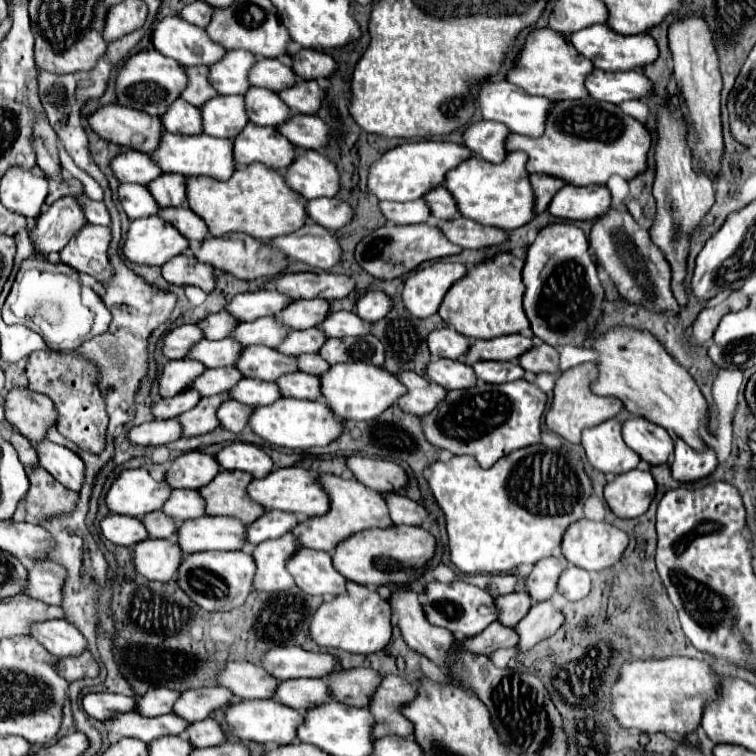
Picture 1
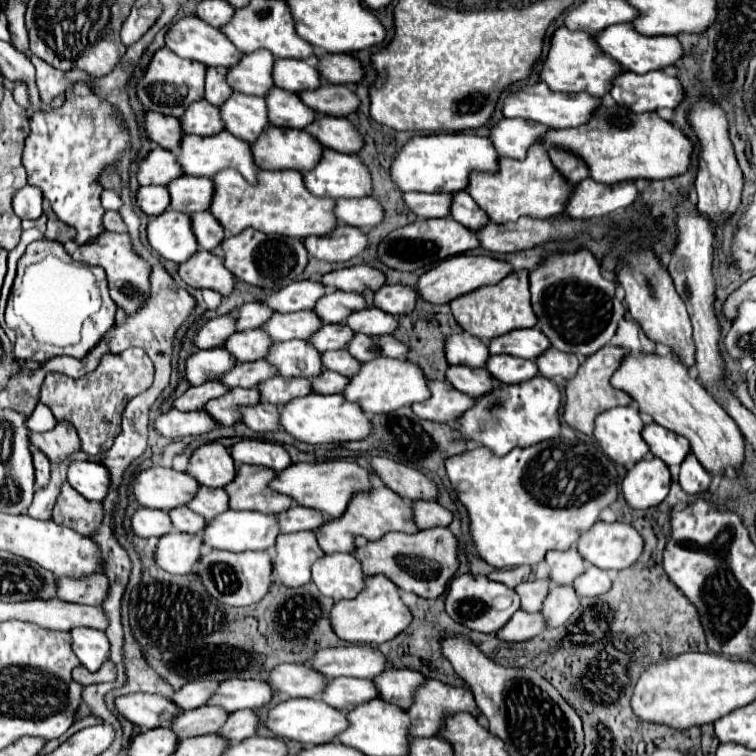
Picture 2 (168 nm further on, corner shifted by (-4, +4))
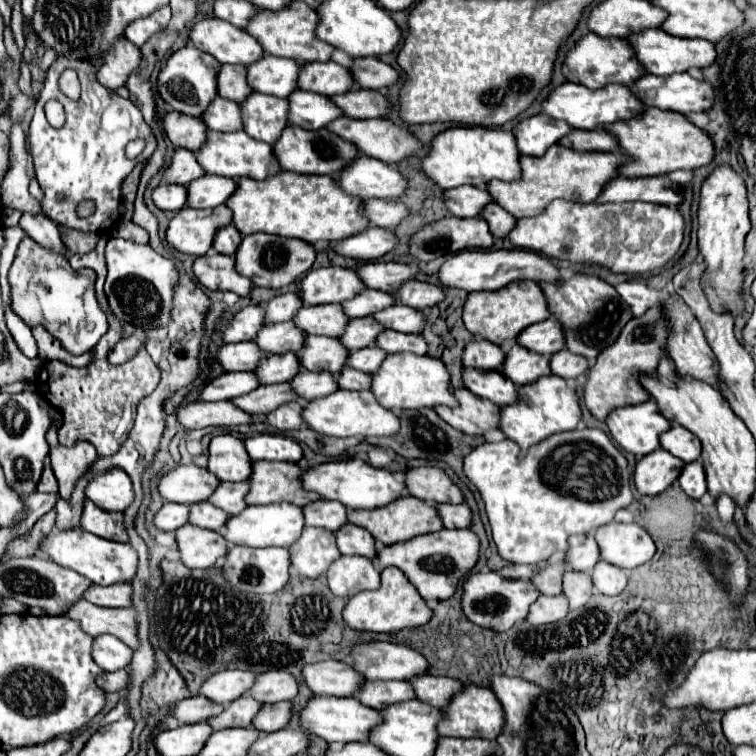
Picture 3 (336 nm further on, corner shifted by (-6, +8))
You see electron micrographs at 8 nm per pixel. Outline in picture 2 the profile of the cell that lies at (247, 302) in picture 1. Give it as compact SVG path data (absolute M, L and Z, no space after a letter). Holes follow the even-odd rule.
M300 280L270 294L262 302L270 306L274 312L298 312L298 310L312 310L318 298L322 298L324 294L326 288L322 288L320 282Z

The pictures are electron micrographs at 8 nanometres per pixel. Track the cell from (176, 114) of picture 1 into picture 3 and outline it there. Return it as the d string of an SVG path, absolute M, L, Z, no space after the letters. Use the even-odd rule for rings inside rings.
M216 96L210 106L202 114L202 122L208 130L218 132L234 132L242 130L242 118L240 118L240 106L236 102L230 102L226 98Z

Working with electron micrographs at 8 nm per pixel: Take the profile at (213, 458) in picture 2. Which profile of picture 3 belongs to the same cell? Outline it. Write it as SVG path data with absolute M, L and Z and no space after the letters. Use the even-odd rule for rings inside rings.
M222 434L214 436L208 446L208 470L222 482L242 482L252 472L252 460L248 458L242 440Z

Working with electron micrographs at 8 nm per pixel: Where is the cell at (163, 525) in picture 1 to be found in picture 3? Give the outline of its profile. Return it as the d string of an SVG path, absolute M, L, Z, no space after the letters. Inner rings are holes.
M196 502L190 506L188 522L192 526L208 528L208 530L220 530L226 520L228 520L228 514L224 510L218 510L210 502Z

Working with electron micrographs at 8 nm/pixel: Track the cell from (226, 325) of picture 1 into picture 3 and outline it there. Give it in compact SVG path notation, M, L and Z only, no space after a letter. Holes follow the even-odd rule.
M280 294L264 304L264 322L286 322L292 320L296 310L302 306L302 300L296 294Z

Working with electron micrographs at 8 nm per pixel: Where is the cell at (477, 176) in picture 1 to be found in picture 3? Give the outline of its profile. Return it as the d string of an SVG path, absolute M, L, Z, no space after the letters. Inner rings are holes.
M552 144L542 156L520 156L522 176L518 180L502 182L490 180L486 184L488 194L496 204L500 204L514 218L524 218L538 214L544 206L556 198L568 202L594 202L604 188L604 184L618 174L618 166L624 162L624 156L616 154L580 154L576 150L568 150L560 144Z

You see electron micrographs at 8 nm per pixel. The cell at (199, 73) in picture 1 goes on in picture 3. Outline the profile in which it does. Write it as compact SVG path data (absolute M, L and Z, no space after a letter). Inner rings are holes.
M224 64L216 76L216 88L218 96L240 104L252 92L252 88L246 84L246 66Z

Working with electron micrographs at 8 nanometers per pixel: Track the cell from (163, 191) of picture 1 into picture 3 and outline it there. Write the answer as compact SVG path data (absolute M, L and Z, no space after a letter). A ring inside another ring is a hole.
M204 174L198 180L192 180L188 186L188 208L214 208L226 202L228 194L236 190L236 182L232 178L208 176Z

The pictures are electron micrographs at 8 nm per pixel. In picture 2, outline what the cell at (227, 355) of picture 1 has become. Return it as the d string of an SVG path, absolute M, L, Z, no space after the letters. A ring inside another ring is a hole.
M256 328L256 330L236 332L226 340L224 348L230 350L230 354L234 354L238 362L254 362L254 360L266 358L272 344L274 340L264 330Z

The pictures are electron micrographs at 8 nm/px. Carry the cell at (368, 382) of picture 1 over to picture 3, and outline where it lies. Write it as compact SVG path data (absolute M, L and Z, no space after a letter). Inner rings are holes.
M412 352L388 354L376 374L372 374L372 394L386 410L400 412L412 408L434 408L438 404L456 406L456 398L450 394L450 374L438 358L416 356Z

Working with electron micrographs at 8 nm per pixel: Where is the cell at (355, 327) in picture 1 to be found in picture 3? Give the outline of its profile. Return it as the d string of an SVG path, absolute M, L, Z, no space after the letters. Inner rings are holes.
M392 304L380 312L376 312L372 318L380 322L384 328L398 330L398 332L412 332L418 334L424 328L424 314L418 310L412 310L408 306Z

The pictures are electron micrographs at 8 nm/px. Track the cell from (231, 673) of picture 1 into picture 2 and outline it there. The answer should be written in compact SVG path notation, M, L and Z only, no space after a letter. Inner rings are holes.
M282 664L270 672L270 686L290 698L318 698L326 688L326 676L308 664Z

